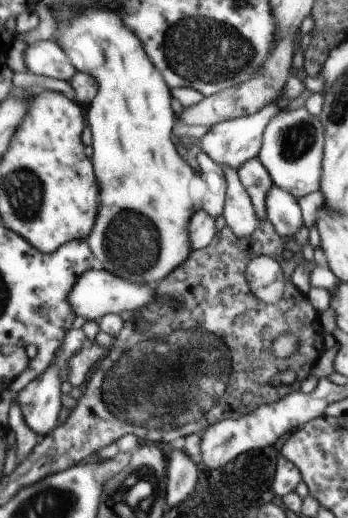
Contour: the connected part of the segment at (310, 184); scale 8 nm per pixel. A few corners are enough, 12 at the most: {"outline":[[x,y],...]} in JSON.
{"outline":[[303,107],[265,126],[258,158],[298,200],[322,182],[324,130]]}

